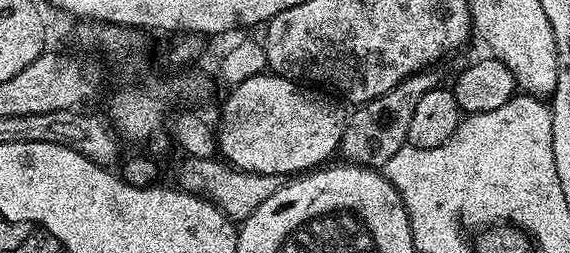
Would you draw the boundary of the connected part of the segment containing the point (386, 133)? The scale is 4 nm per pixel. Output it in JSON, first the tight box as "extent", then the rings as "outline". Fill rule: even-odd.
{"extent":[339,69,445,169],"outline":[[[425,69],[417,71],[415,75],[406,77],[390,93],[382,93],[382,97],[374,97],[374,101],[359,104],[356,111],[351,116],[347,116],[344,125],[344,135],[340,138],[339,154],[347,162],[356,163],[360,167],[374,167],[382,169],[408,143],[408,134],[410,133],[410,121],[414,117],[414,108],[418,101],[430,89],[441,86],[445,81],[444,75],[440,69]]]}

